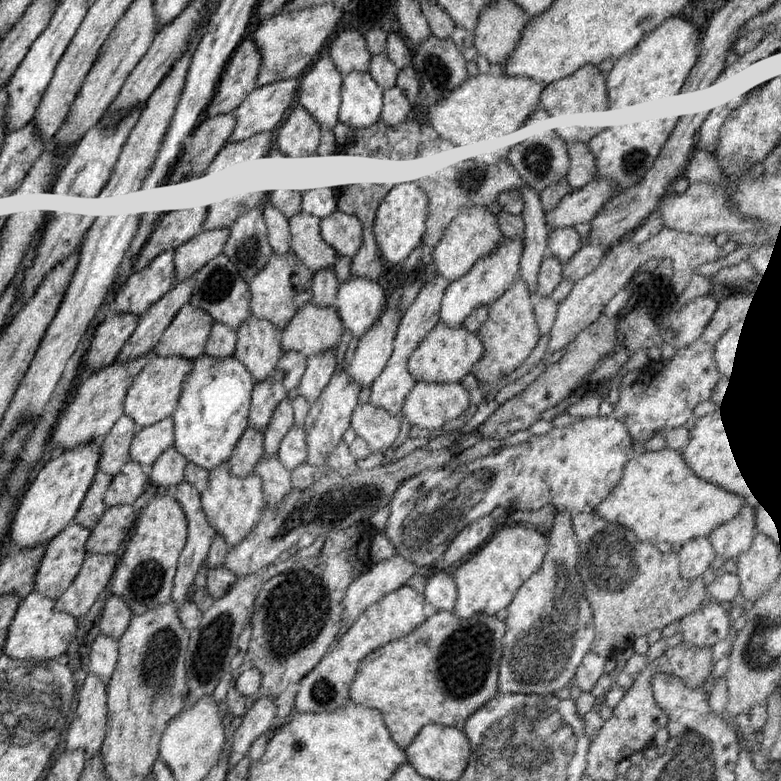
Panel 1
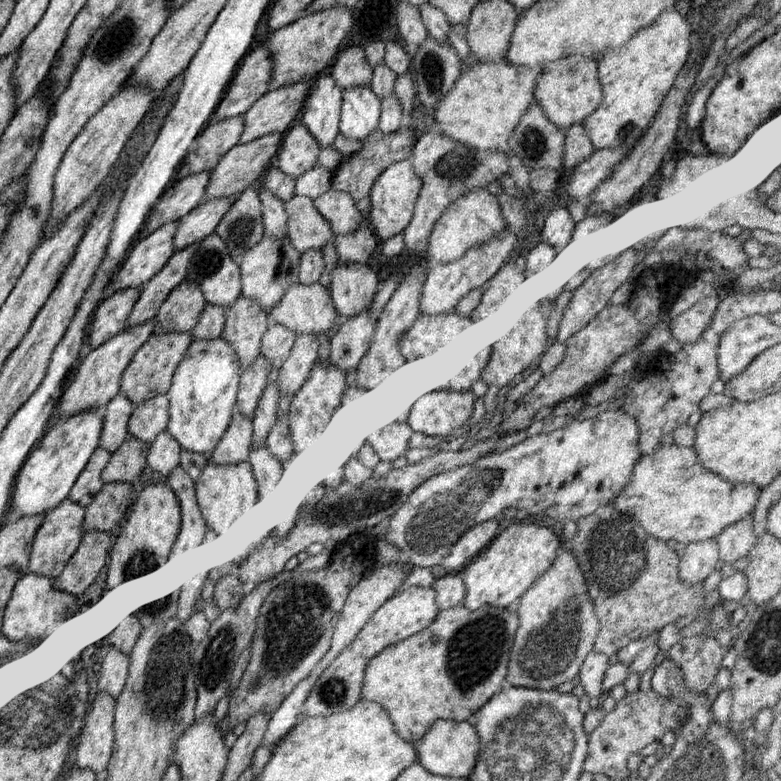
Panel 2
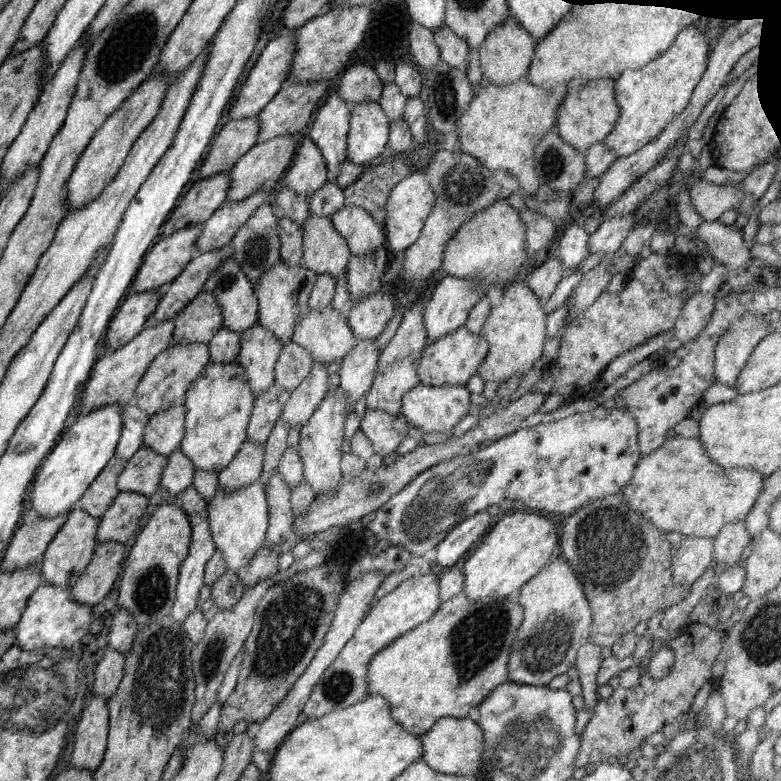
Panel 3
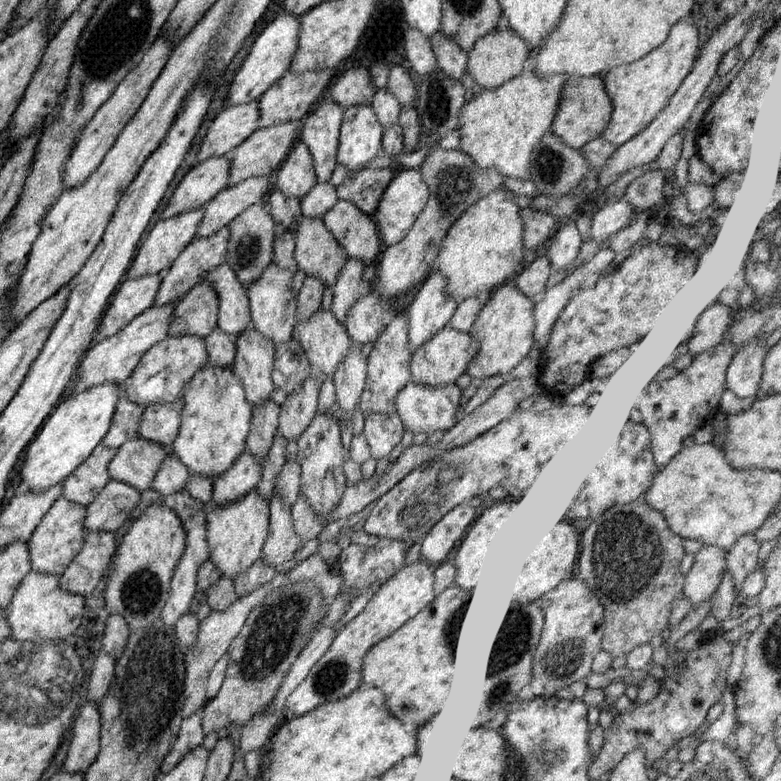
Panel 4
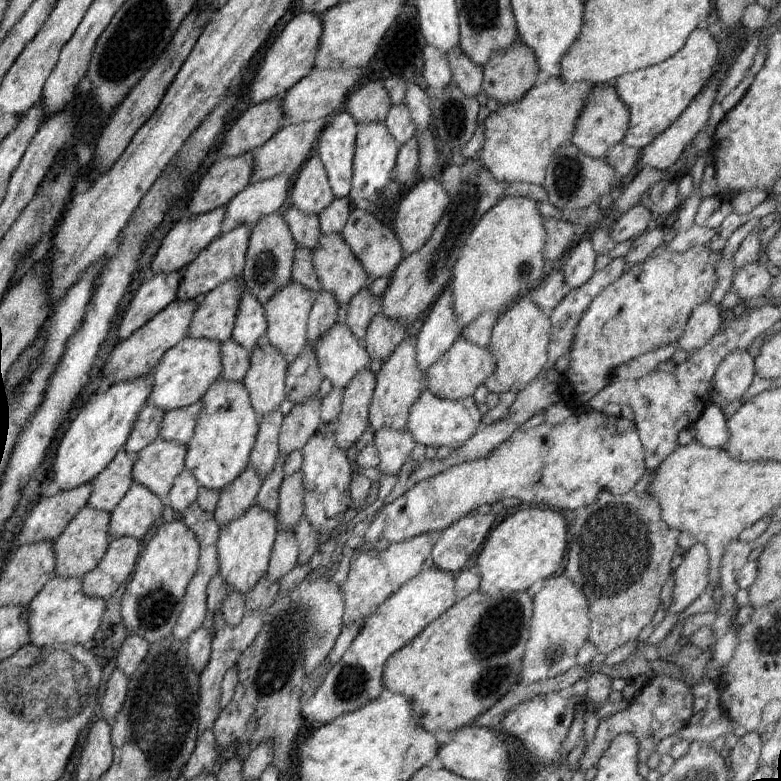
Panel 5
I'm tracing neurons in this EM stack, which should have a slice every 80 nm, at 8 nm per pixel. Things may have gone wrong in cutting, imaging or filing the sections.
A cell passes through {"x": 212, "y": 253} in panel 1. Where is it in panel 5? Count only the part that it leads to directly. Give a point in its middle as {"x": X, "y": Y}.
{"x": 258, "y": 200}

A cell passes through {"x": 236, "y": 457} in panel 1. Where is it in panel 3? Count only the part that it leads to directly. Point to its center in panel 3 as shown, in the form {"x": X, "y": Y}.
{"x": 246, "y": 469}

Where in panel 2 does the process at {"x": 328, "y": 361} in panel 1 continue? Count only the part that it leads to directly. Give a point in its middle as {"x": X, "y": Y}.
{"x": 296, "y": 371}

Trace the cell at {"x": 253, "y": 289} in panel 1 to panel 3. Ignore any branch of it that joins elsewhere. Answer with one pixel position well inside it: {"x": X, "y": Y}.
{"x": 283, "y": 294}

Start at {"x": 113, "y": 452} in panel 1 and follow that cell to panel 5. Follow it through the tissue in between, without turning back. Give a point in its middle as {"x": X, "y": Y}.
{"x": 146, "y": 431}

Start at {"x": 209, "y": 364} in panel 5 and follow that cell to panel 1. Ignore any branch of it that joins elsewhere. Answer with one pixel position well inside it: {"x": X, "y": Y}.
{"x": 155, "y": 392}

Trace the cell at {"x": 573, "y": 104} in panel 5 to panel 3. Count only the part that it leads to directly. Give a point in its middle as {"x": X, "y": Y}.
{"x": 503, "y": 125}

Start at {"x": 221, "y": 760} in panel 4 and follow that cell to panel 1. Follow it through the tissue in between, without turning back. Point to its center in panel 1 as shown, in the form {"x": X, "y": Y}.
{"x": 260, "y": 719}

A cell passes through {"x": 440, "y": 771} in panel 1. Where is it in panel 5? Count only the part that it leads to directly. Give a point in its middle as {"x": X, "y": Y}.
{"x": 478, "y": 754}

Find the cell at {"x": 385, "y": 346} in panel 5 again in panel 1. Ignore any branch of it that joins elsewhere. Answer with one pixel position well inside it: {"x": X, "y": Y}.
{"x": 360, "y": 302}

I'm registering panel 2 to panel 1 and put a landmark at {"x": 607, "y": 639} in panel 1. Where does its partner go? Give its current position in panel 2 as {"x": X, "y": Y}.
{"x": 610, "y": 634}

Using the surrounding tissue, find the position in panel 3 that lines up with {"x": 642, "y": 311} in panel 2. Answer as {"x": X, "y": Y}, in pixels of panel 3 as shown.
{"x": 637, "y": 304}

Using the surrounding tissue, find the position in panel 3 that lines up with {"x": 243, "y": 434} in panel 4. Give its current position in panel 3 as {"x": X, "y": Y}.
{"x": 247, "y": 436}

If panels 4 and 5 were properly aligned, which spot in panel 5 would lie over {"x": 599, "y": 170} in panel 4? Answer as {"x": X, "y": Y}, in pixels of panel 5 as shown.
{"x": 611, "y": 176}

